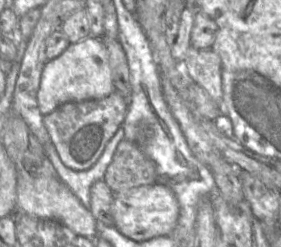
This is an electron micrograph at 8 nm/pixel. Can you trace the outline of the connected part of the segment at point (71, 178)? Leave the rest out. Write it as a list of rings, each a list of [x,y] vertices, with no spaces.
[[[123,124],[118,128],[114,136],[106,144],[99,159],[86,170],[73,170],[67,167],[60,159],[52,142],[43,145],[44,150],[57,171],[58,177],[63,181],[84,207],[90,209],[90,189],[93,183],[103,179],[106,169],[110,164],[118,143],[124,139]]]

